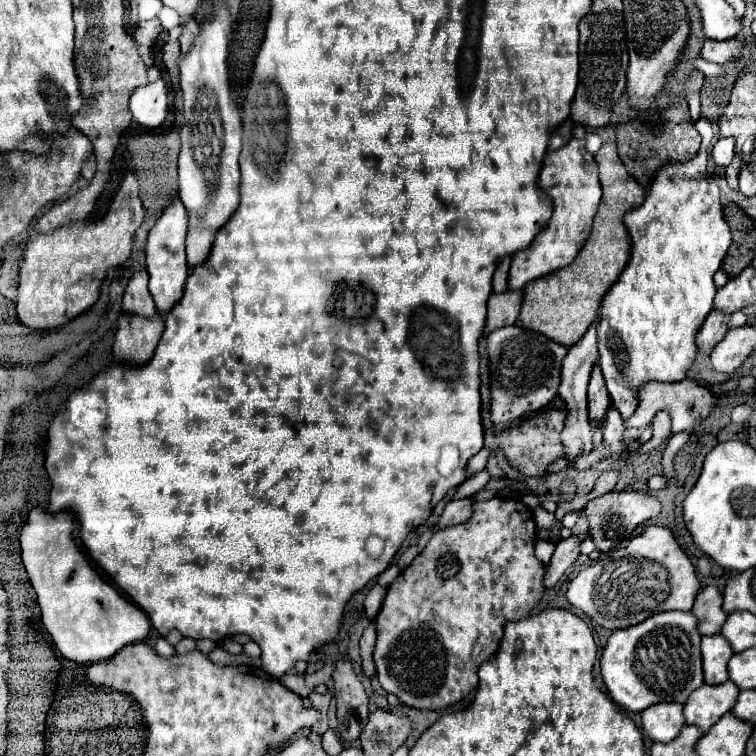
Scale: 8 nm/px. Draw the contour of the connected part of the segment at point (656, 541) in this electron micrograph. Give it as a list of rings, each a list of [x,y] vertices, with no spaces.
[[[649,526],[643,534],[633,536],[625,546],[601,554],[601,562],[583,568],[569,582],[567,600],[603,628],[619,630],[639,624],[659,612],[689,612],[699,588],[701,584],[695,576],[695,568],[671,530]]]

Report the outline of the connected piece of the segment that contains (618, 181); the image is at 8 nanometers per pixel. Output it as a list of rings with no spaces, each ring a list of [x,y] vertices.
[[[605,142],[595,154],[595,162],[599,166],[599,176],[603,182],[603,198],[591,236],[571,266],[545,278],[537,278],[525,286],[525,298],[517,320],[521,328],[545,334],[563,346],[575,344],[597,320],[605,292],[611,288],[611,284],[615,284],[617,276],[623,272],[631,256],[631,236],[623,224],[623,216],[645,200],[645,190],[625,170],[615,142]]]

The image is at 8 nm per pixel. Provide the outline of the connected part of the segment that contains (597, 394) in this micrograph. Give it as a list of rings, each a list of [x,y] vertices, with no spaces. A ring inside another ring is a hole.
[[[595,366],[589,380],[589,418],[595,422],[603,422],[609,406],[611,406],[611,400],[605,390],[603,376],[599,372],[599,366]]]

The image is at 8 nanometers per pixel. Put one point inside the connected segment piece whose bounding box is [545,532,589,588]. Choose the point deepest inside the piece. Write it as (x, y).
(567, 551)

